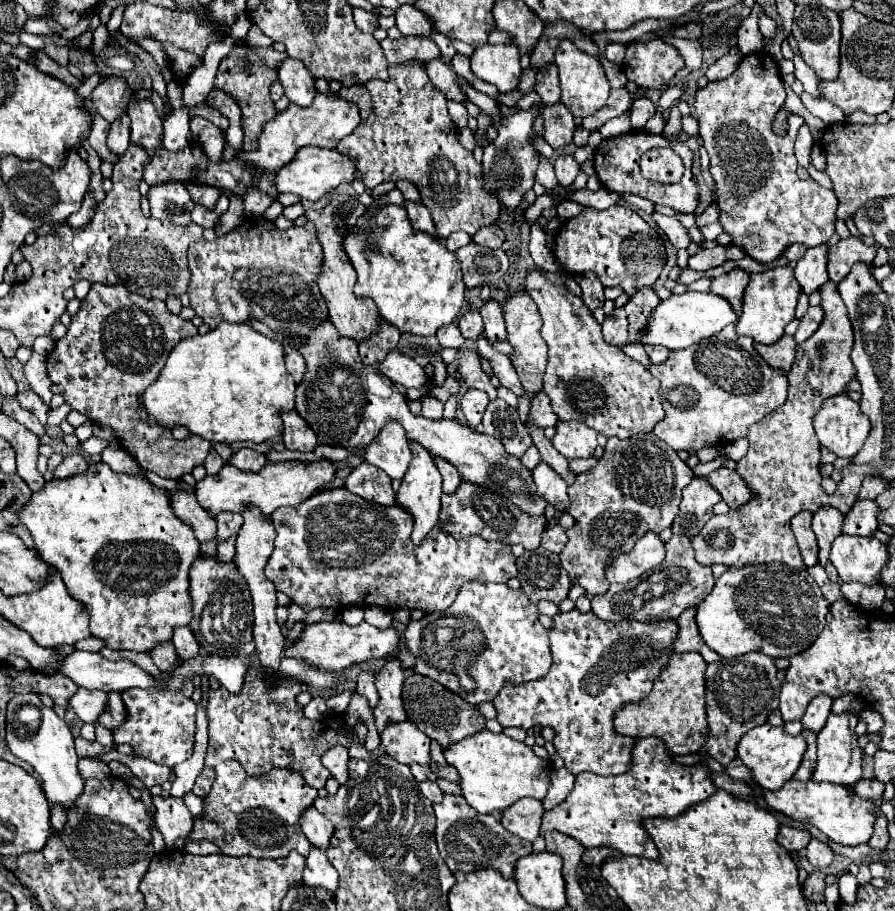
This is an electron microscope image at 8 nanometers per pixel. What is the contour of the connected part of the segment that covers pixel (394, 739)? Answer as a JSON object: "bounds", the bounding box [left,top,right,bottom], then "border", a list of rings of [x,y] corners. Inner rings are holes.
{"bounds":[380,720,430,764],"border":[[[410,720],[394,722],[380,734],[382,746],[388,756],[400,764],[428,764],[430,762],[430,738],[416,728]]]}

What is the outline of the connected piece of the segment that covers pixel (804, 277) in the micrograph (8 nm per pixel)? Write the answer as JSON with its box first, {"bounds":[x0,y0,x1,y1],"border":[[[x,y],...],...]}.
{"bounds":[794,243,829,294],"border":[[[824,243],[822,246],[808,248],[806,254],[798,260],[794,268],[794,276],[802,288],[804,294],[816,292],[824,282],[828,282],[828,272],[826,272],[826,252],[829,246]]]}

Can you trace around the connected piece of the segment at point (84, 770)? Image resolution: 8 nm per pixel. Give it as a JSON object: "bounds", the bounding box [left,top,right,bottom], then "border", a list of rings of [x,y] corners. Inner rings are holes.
{"bounds":[78,758,111,780],"border":[[[81,758],[78,762],[78,769],[85,780],[89,778],[102,780],[111,776],[108,764],[91,758]]]}

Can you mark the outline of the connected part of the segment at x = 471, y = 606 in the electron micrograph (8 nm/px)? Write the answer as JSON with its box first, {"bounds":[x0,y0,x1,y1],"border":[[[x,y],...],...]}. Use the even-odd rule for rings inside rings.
{"bounds":[406,584,552,706],"border":[[[464,584],[450,608],[426,614],[406,626],[406,650],[416,656],[412,668],[416,674],[438,680],[444,688],[456,692],[472,706],[490,702],[508,682],[524,684],[540,680],[552,666],[548,634],[538,622],[538,606],[532,604],[522,590],[510,590],[506,584]]]}

